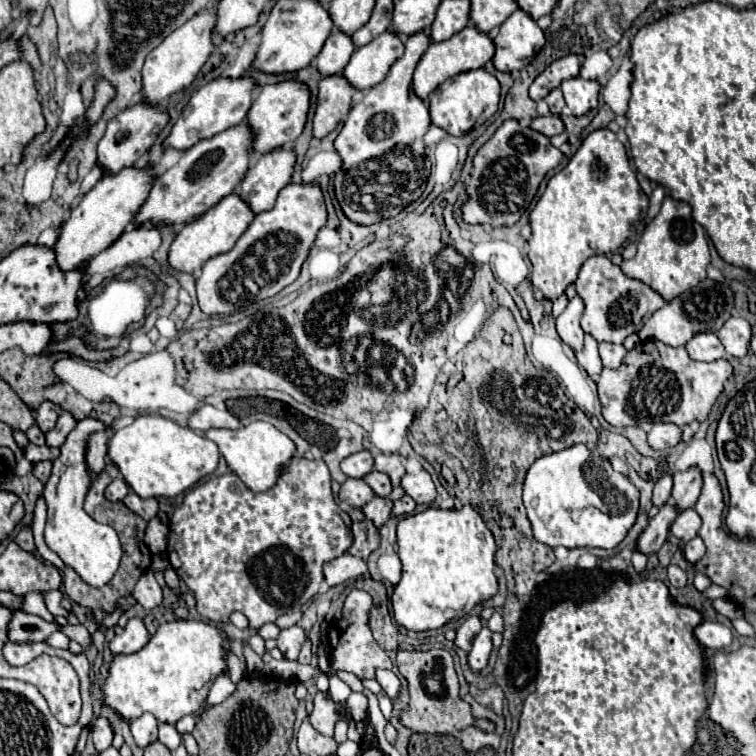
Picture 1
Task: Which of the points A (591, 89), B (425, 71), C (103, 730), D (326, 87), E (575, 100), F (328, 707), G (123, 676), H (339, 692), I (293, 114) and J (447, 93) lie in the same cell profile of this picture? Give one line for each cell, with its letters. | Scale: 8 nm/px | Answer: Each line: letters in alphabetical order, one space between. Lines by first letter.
A E
B
C
D
F
G
H
I
J

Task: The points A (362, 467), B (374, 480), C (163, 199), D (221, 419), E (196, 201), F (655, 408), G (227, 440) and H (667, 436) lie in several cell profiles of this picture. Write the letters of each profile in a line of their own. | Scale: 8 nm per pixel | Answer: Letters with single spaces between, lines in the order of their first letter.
A
B
C E
D
F
G
H

